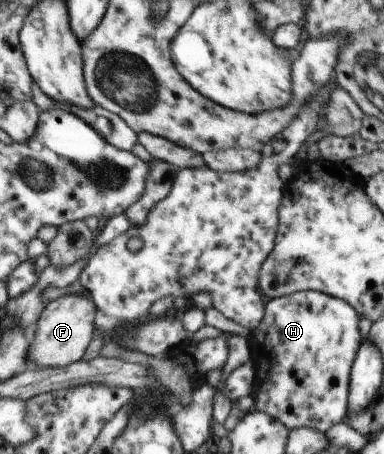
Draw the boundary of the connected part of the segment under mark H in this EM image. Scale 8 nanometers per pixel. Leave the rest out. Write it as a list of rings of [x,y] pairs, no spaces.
[[[300,290],[266,300],[264,318],[250,336],[250,358],[254,361],[257,374],[250,395],[255,401],[254,409],[272,415],[289,430],[309,427],[326,433],[334,425],[342,423],[349,413],[350,370],[363,340],[358,330],[359,319],[354,308],[346,301],[319,290]]]

